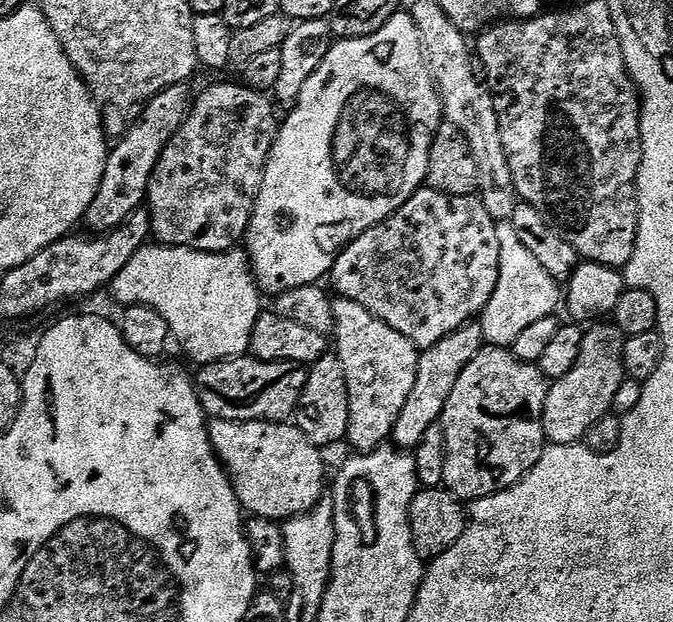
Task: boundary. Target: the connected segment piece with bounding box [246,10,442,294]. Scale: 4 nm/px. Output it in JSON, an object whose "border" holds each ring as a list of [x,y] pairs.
{"border":[[[401,10],[394,13],[378,30],[369,36],[354,38],[353,40],[341,40],[333,43],[332,48],[326,54],[322,66],[310,74],[310,82],[302,86],[302,94],[298,102],[293,104],[288,116],[283,117],[276,133],[276,141],[268,155],[268,161],[264,167],[264,177],[260,192],[256,195],[256,205],[252,211],[252,221],[248,223],[246,237],[246,253],[251,260],[252,271],[255,273],[256,283],[261,293],[279,294],[286,290],[294,290],[298,286],[307,284],[320,284],[331,273],[338,254],[354,238],[358,238],[367,228],[372,228],[378,222],[390,218],[406,203],[418,189],[425,187],[428,178],[428,163],[430,162],[430,146],[438,126],[442,123],[442,109],[440,107],[440,93],[436,90],[436,84],[432,81],[432,75],[428,69],[428,62],[424,59],[424,51],[418,38],[418,26],[412,21],[407,11]]]}

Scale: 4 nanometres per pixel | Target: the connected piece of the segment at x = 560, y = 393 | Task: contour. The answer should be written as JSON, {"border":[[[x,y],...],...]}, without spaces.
{"border":[[[611,322],[593,323],[585,331],[578,362],[574,362],[574,367],[568,373],[562,374],[562,378],[551,381],[546,394],[542,423],[544,423],[544,439],[549,445],[581,443],[590,426],[594,426],[598,418],[612,412],[614,394],[618,394],[618,386],[622,386],[622,382],[626,379],[625,339],[622,330],[618,330],[618,326]]]}

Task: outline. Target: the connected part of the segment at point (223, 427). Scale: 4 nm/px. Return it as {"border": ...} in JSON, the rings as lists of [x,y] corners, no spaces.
{"border":[[[213,419],[208,424],[208,436],[212,440],[212,448],[216,452],[216,458],[220,465],[224,468],[224,473],[232,482],[232,488],[236,491],[236,501],[240,503],[241,509],[248,516],[257,516],[258,518],[270,518],[277,522],[293,520],[295,516],[301,516],[303,512],[310,512],[321,500],[326,496],[326,484],[324,488],[324,460],[321,449],[310,442],[310,438],[306,438],[306,434],[302,434],[302,430],[296,428],[292,422],[277,422],[274,420],[218,420]]]}

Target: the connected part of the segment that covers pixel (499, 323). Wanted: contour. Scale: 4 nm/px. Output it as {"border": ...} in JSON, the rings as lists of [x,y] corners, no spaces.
{"border":[[[511,222],[497,223],[500,265],[498,266],[498,286],[490,302],[480,313],[478,322],[482,326],[485,341],[492,346],[511,346],[514,338],[522,334],[534,322],[553,315],[562,304],[562,288],[557,280],[550,278],[539,264],[538,258],[526,250],[526,245],[518,239]]]}

